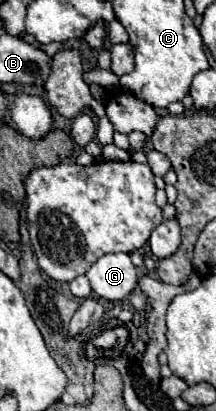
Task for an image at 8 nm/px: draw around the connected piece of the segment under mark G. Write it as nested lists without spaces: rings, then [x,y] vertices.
[[[106,254],[86,272],[94,294],[106,300],[126,298],[138,284],[136,266],[128,254]]]

